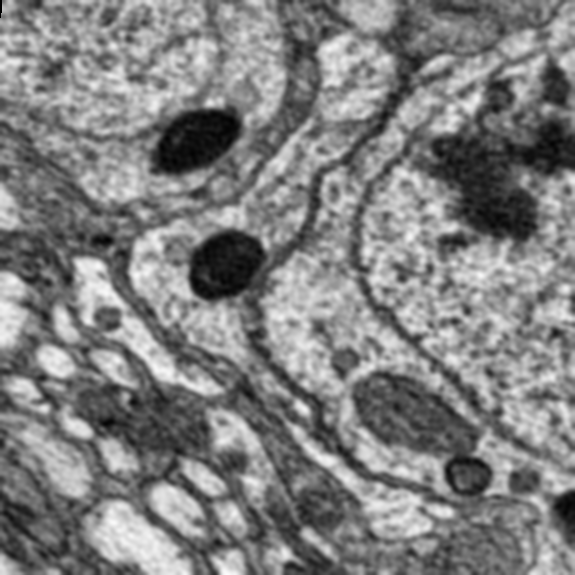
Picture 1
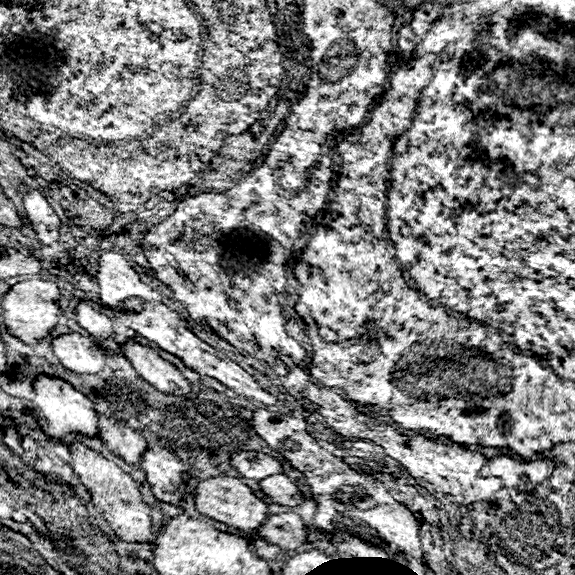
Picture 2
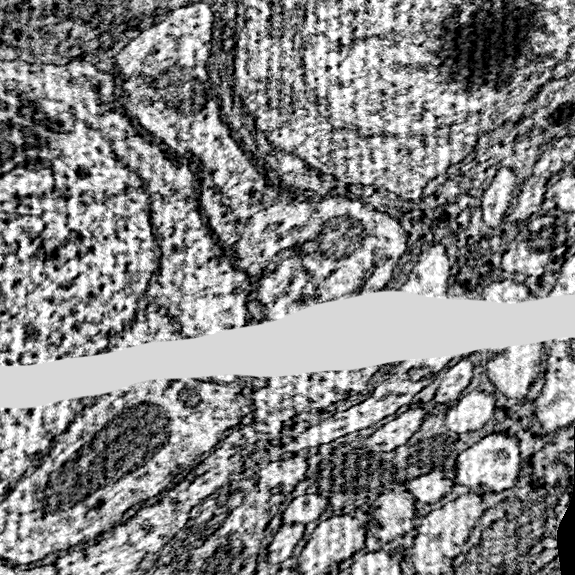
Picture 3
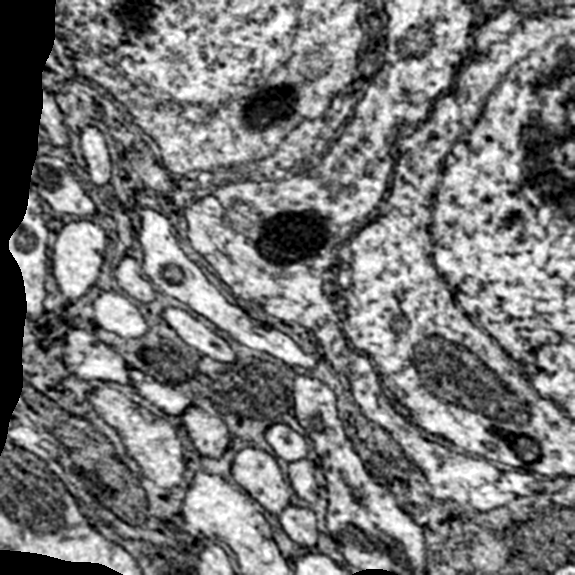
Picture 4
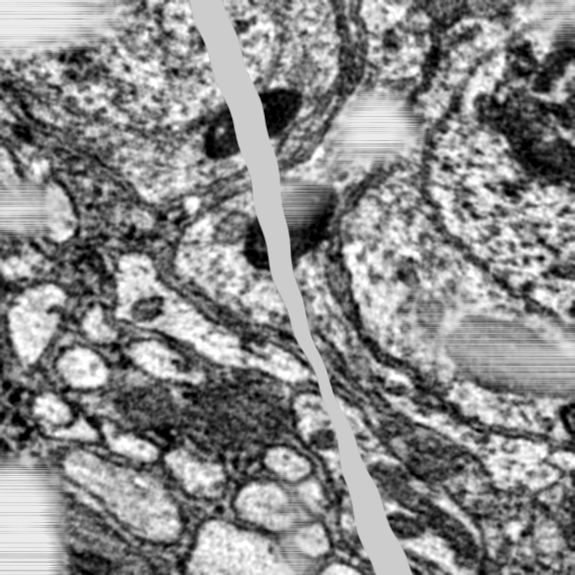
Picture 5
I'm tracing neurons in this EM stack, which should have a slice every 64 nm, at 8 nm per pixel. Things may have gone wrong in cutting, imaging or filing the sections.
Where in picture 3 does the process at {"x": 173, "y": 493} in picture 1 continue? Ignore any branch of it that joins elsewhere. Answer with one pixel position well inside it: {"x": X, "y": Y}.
{"x": 332, "y": 541}

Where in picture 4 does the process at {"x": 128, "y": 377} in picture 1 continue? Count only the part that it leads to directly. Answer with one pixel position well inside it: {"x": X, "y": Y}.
{"x": 200, "y": 338}

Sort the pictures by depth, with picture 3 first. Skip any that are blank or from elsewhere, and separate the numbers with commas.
3, 2, 4, 5, 1

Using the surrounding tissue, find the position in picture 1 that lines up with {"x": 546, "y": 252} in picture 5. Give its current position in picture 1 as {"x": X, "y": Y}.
{"x": 464, "y": 316}

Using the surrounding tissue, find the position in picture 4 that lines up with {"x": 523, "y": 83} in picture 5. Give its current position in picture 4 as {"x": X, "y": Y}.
{"x": 557, "y": 92}

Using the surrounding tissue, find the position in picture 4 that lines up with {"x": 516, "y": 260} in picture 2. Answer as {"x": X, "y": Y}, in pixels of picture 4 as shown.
{"x": 554, "y": 288}

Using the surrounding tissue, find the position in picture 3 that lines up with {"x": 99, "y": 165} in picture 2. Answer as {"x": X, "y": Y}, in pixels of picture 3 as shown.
{"x": 434, "y": 152}

